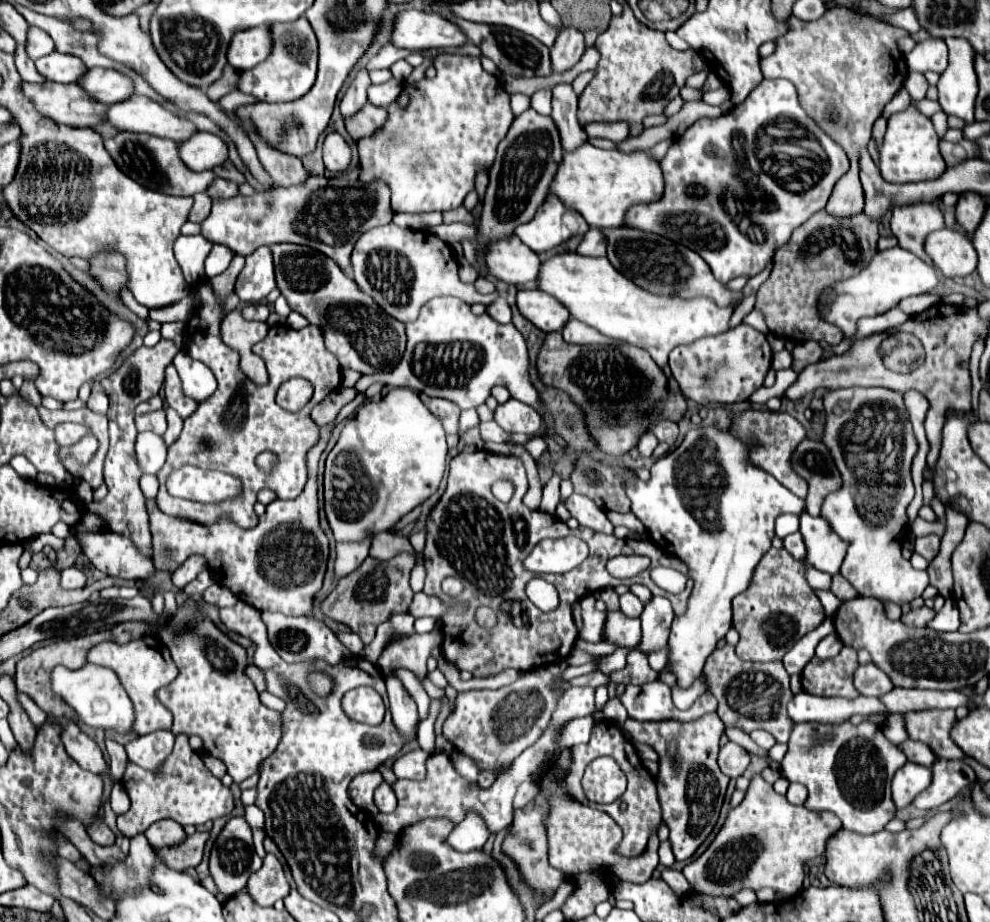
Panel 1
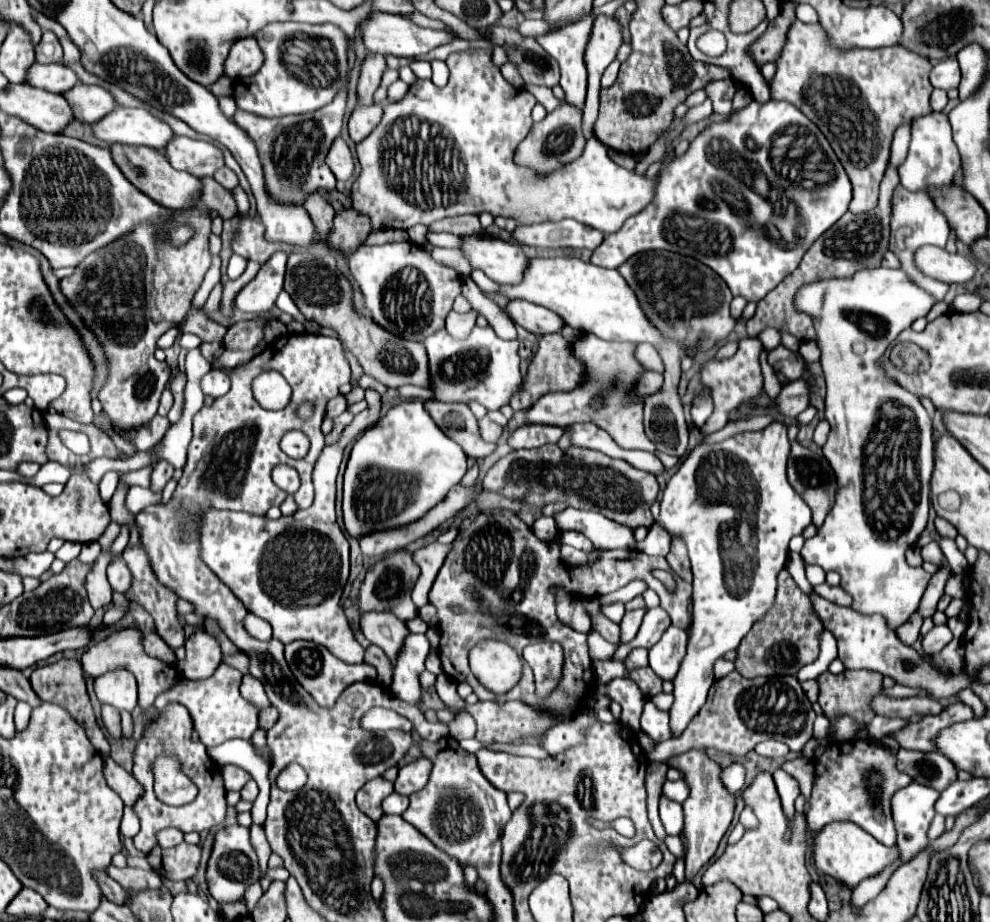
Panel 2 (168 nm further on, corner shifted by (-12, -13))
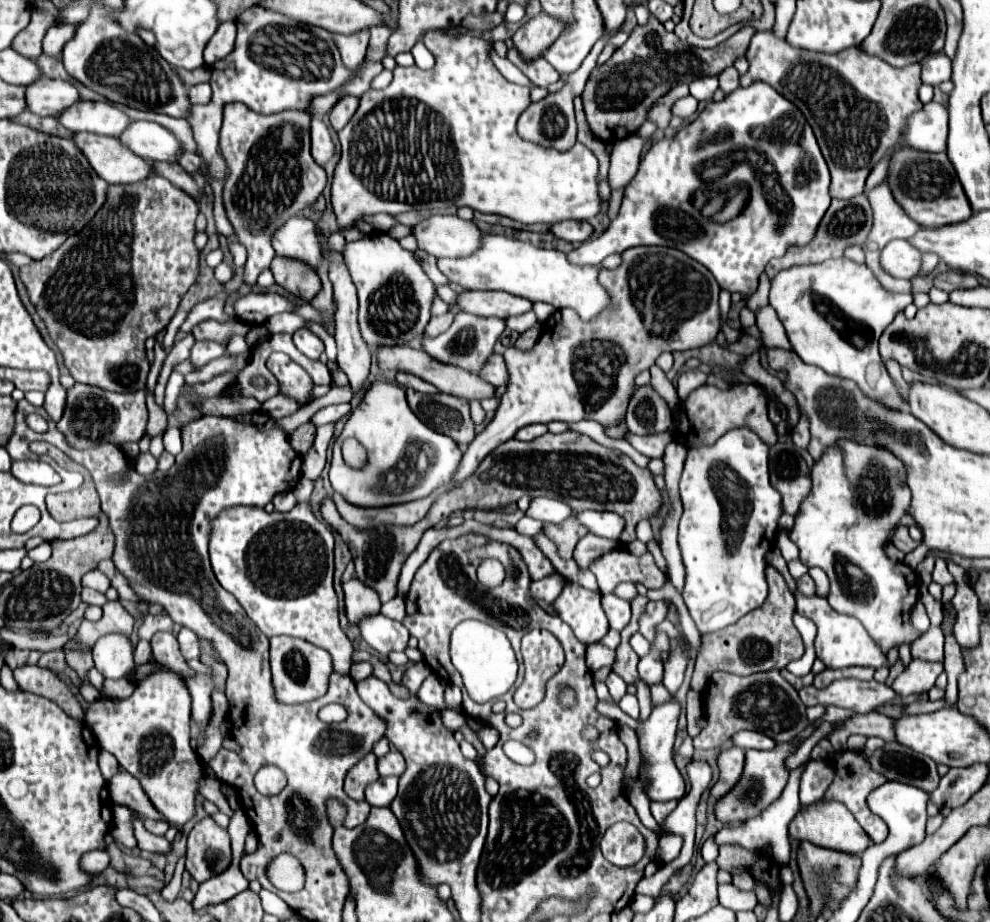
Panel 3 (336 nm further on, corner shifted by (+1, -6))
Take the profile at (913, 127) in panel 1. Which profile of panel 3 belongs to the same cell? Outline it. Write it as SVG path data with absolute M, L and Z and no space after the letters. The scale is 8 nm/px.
M928 102L924 108L908 118L902 134L902 142L910 148L924 152L944 152L948 136L948 116L946 106L938 102Z

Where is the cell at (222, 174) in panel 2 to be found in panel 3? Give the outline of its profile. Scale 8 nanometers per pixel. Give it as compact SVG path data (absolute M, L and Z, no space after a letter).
M182 150L182 156L178 160L178 164L186 170L186 172L198 172L198 168L202 166L202 158L194 152L188 152L188 150Z

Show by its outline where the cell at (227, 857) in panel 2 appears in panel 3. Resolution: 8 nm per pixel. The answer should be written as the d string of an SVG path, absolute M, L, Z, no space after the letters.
M210 816L202 818L188 834L186 870L196 882L204 882L228 868L232 860L230 836Z

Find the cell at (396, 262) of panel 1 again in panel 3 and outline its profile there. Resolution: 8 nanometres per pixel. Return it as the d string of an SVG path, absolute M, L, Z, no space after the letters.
M374 232L356 242L350 242L344 250L344 258L354 286L358 288L358 324L368 346L376 348L408 344L412 338L424 332L430 320L430 306L436 296L436 286L414 260L412 252L404 250L390 236Z

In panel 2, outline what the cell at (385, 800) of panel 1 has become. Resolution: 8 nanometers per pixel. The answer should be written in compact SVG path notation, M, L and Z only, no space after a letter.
M391 793L385 801L383 801L383 811L385 815L401 815L409 805L409 797L399 795L399 793Z

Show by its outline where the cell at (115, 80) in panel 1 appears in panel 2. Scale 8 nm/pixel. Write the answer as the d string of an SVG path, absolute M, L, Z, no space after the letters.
M75 85L65 97L71 103L75 119L83 123L97 123L117 107L113 95L99 85Z

